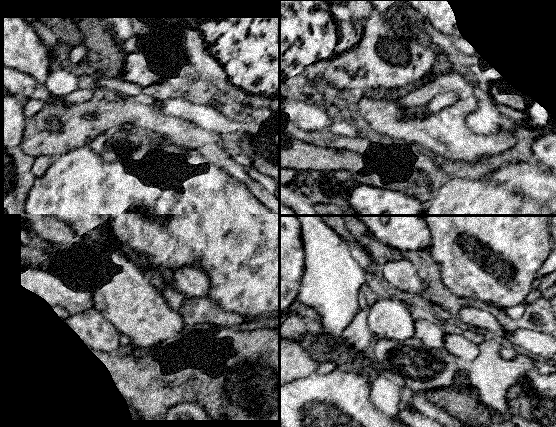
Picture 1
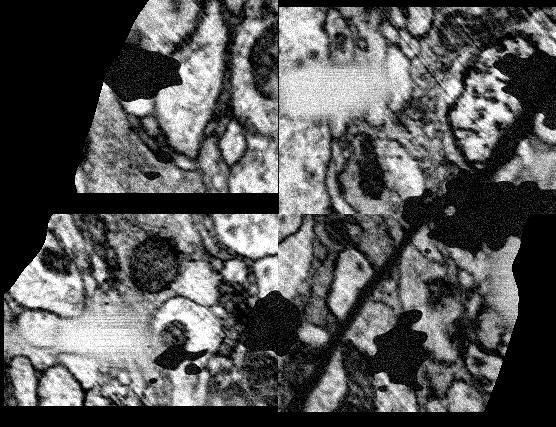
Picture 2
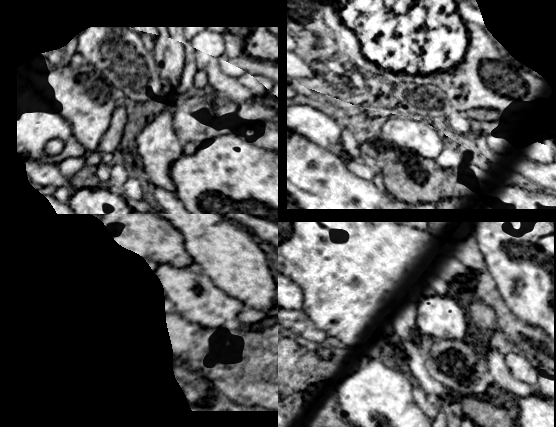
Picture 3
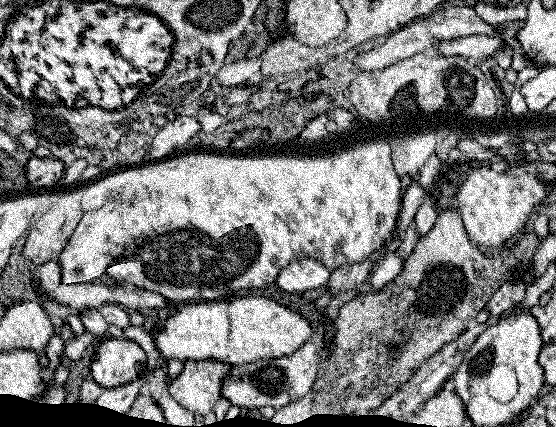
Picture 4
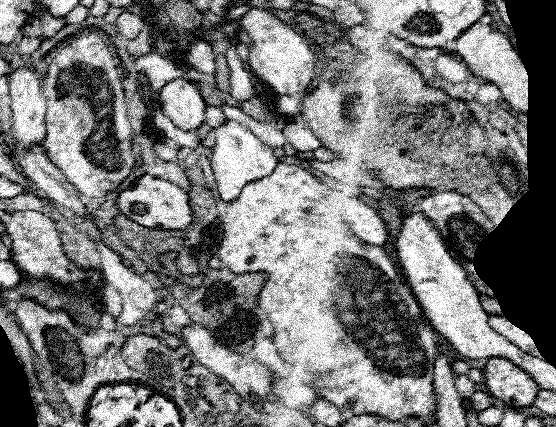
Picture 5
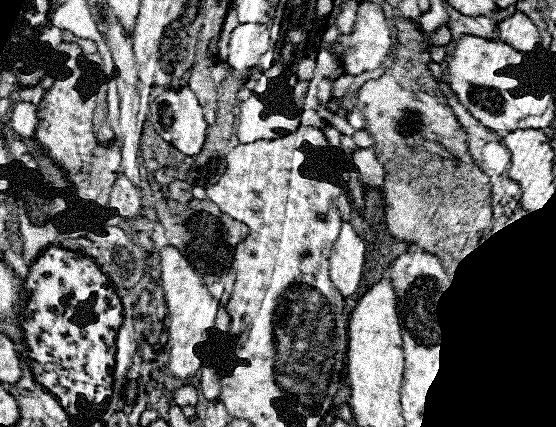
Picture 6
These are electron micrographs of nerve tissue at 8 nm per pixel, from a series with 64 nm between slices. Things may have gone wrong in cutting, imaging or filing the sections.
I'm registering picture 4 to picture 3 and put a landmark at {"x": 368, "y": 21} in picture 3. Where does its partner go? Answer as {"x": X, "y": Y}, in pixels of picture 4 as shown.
{"x": 82, "y": 84}

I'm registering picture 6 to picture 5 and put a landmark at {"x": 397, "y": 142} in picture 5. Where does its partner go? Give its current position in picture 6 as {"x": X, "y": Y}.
{"x": 417, "y": 179}

